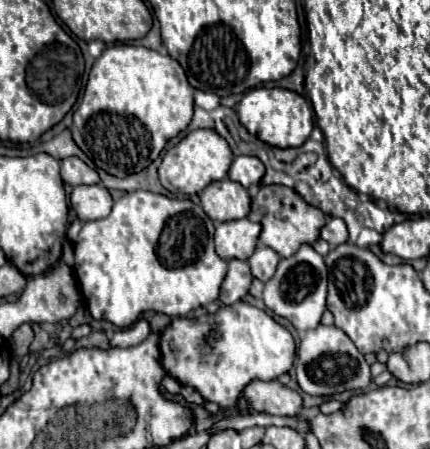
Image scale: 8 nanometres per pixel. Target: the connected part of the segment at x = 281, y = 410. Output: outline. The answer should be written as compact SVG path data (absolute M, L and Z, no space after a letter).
M277 379L251 381L241 393L241 401L251 405L253 411L269 413L269 415L293 417L301 409L301 395L297 391L281 385Z

